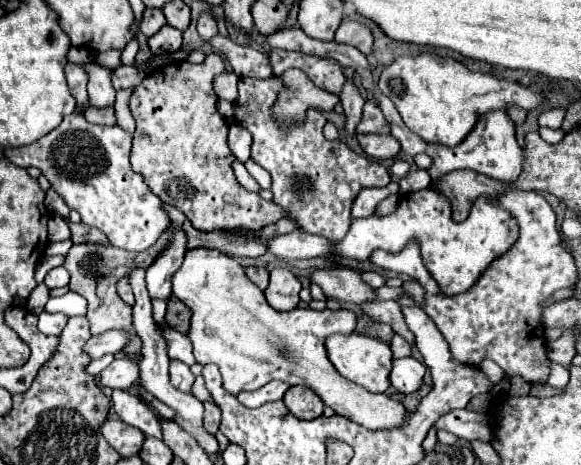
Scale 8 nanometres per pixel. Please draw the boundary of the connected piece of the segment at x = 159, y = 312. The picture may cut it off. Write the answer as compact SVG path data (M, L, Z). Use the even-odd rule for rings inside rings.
M152 299L153 317L157 324L164 329L167 326L165 315L167 310L167 302L159 299Z

